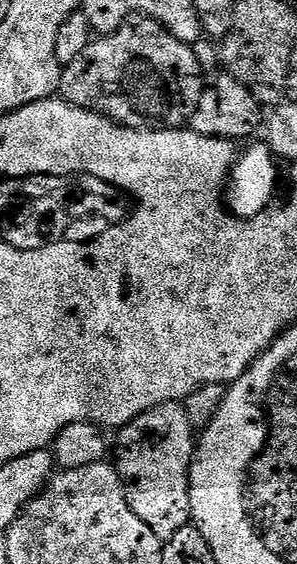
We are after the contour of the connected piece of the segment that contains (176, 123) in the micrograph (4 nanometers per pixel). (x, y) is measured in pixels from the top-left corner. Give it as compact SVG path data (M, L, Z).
M135 17L112 35L92 38L84 52L63 67L59 91L62 98L75 107L96 111L98 115L106 115L108 119L122 123L125 127L133 127L137 131L183 129L191 122L205 84L205 74L199 68L195 50L192 44L177 41L177 37L173 37L157 20Z

